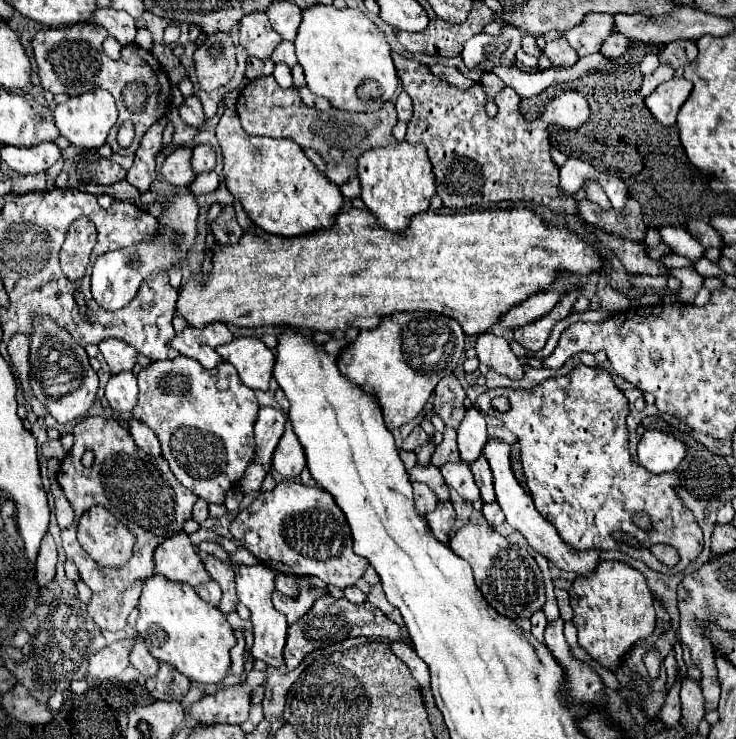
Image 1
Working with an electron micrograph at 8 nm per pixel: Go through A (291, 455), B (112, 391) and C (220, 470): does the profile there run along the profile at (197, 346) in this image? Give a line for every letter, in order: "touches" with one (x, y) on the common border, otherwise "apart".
A: apart
B: apart
C: touches (198, 362)

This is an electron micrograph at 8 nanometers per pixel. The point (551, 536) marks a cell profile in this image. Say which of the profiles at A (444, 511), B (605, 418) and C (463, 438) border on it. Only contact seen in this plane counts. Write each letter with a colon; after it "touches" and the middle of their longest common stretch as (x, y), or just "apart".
A: apart
B: touches (556, 528)
C: touches (484, 446)

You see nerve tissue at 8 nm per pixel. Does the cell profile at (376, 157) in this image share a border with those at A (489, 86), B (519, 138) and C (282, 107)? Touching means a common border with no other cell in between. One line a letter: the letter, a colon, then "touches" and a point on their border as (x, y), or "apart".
A: apart
B: touches (429, 158)
C: touches (369, 149)

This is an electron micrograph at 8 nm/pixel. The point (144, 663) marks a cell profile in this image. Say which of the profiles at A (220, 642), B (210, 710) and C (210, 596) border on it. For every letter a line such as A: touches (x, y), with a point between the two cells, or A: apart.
A: touches (148, 649)
B: apart
C: apart

